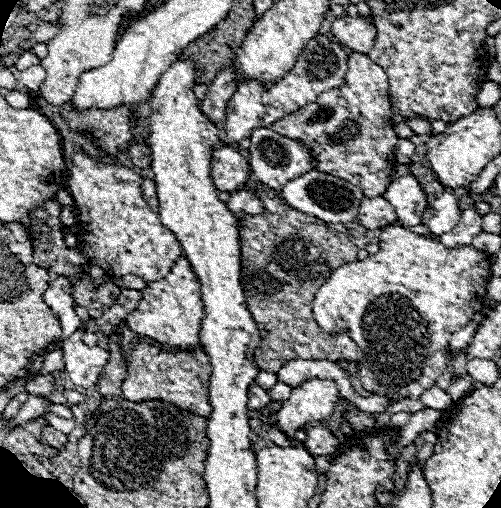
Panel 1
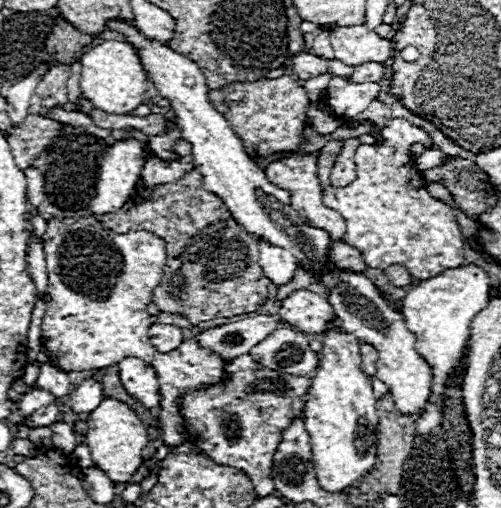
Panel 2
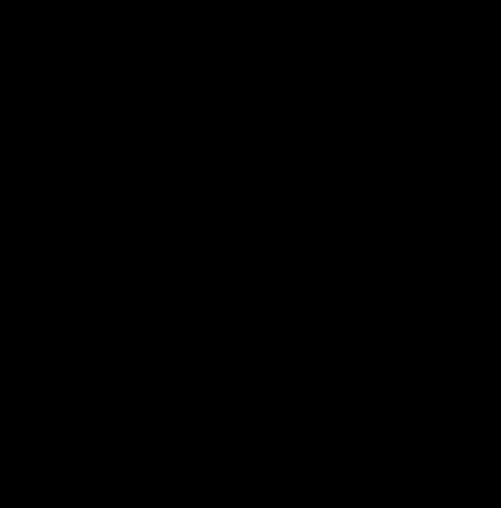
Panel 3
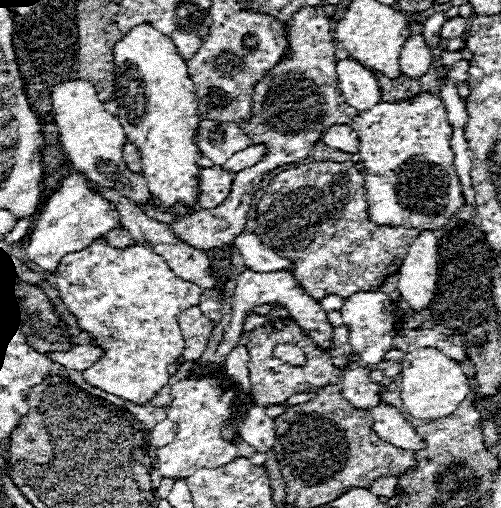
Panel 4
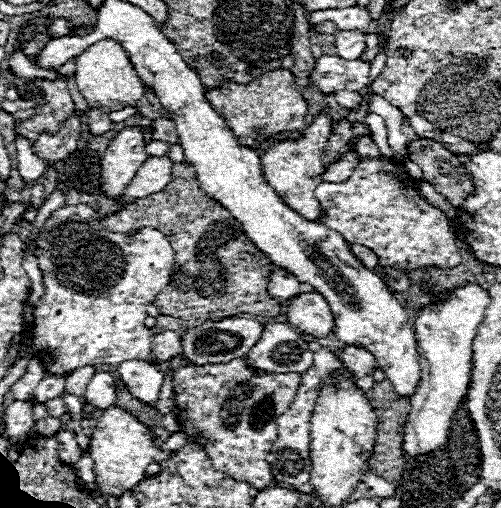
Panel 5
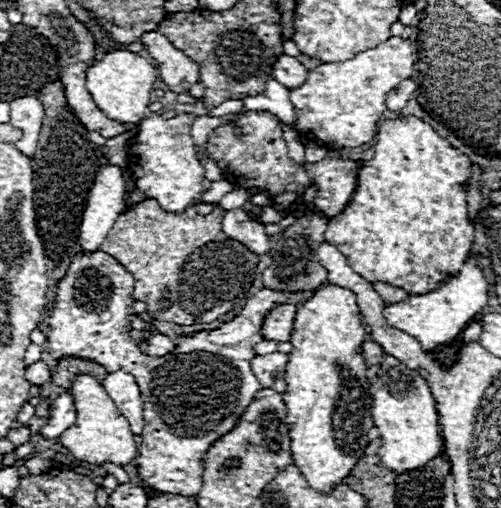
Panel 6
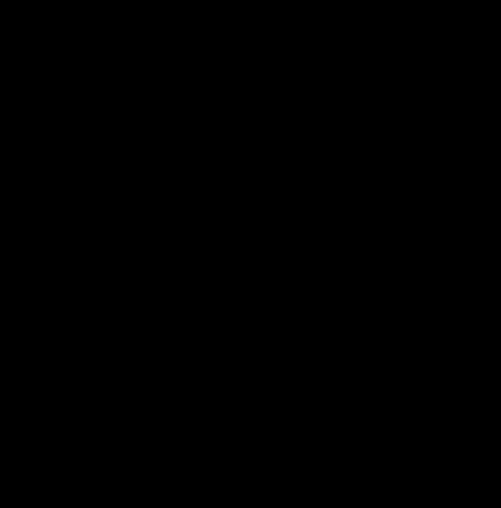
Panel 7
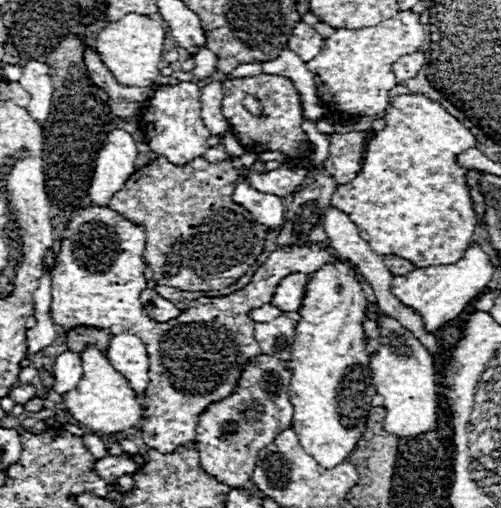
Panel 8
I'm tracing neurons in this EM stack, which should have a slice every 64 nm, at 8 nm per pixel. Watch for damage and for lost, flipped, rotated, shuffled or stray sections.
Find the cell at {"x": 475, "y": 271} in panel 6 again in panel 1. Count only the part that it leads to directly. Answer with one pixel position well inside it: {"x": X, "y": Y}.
{"x": 147, "y": 45}

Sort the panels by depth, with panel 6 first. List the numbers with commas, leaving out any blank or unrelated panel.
6, 8, 4, 2, 5, 1

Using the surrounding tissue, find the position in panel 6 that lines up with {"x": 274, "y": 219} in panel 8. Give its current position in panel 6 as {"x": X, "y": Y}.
{"x": 266, "y": 252}

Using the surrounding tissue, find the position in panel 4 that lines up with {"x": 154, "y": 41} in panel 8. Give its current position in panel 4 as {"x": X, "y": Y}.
{"x": 411, "y": 398}

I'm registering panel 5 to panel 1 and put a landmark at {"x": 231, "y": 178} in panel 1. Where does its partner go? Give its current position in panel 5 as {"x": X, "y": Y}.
{"x": 307, "y": 309}

